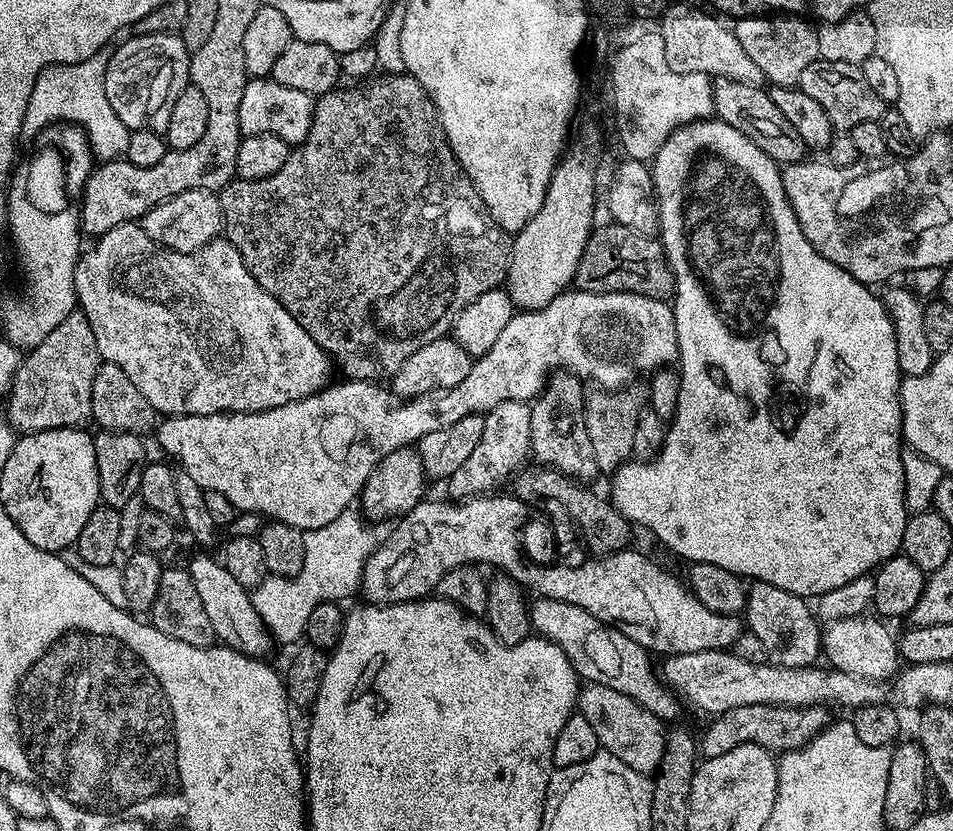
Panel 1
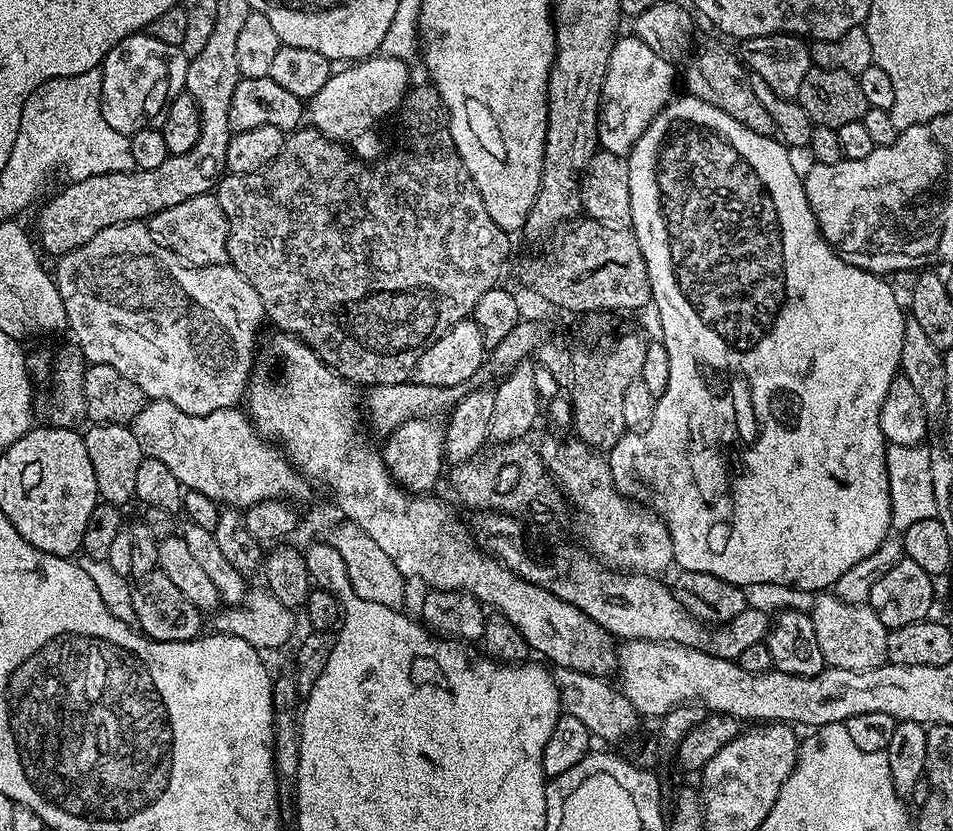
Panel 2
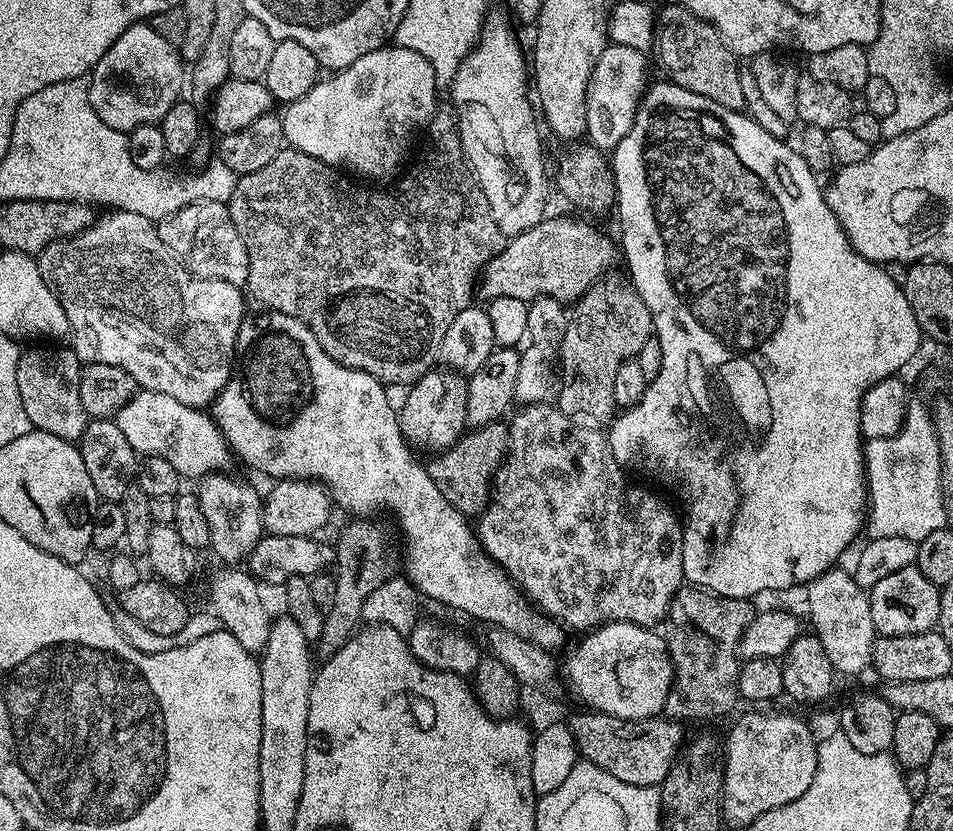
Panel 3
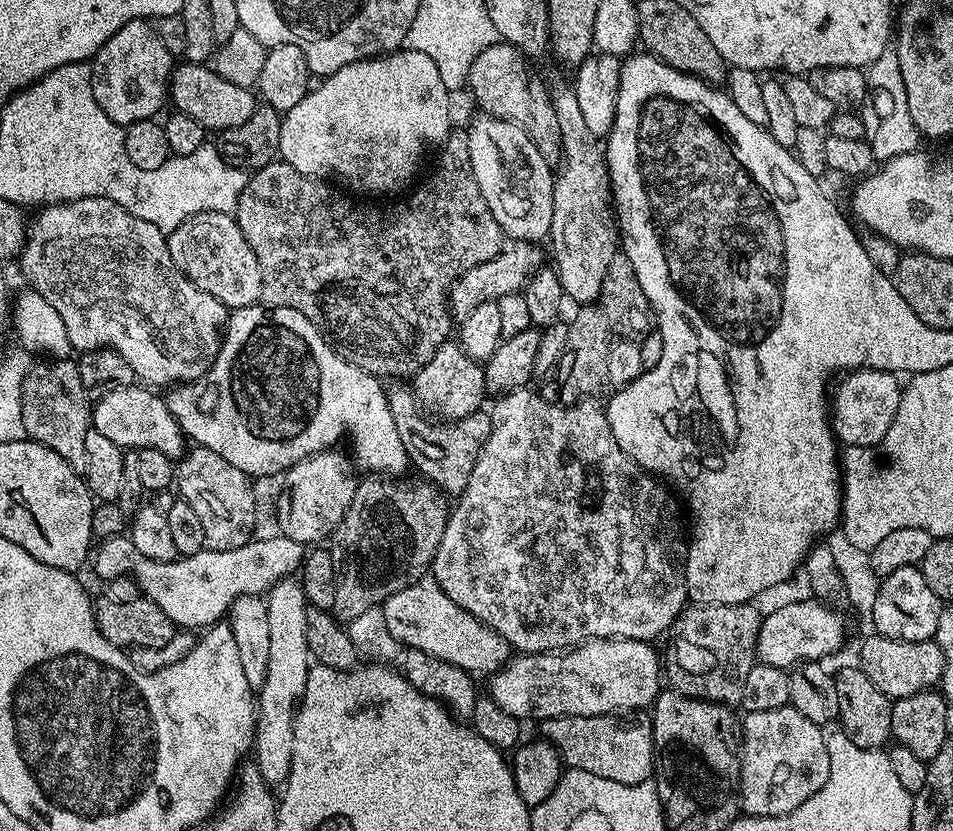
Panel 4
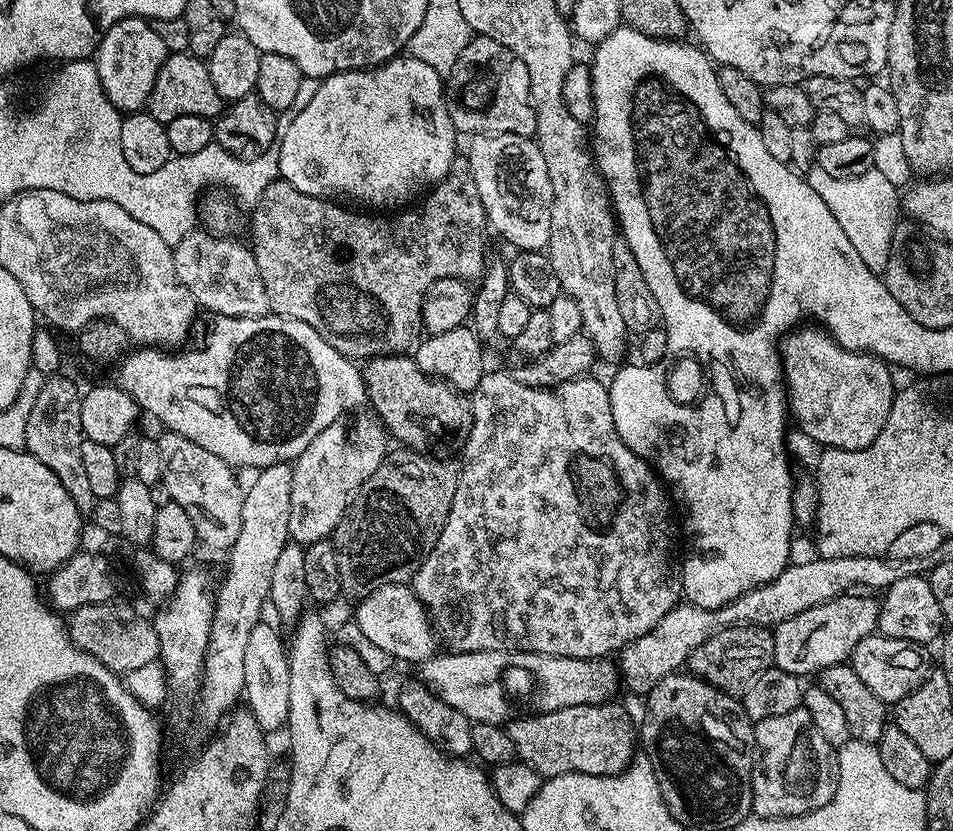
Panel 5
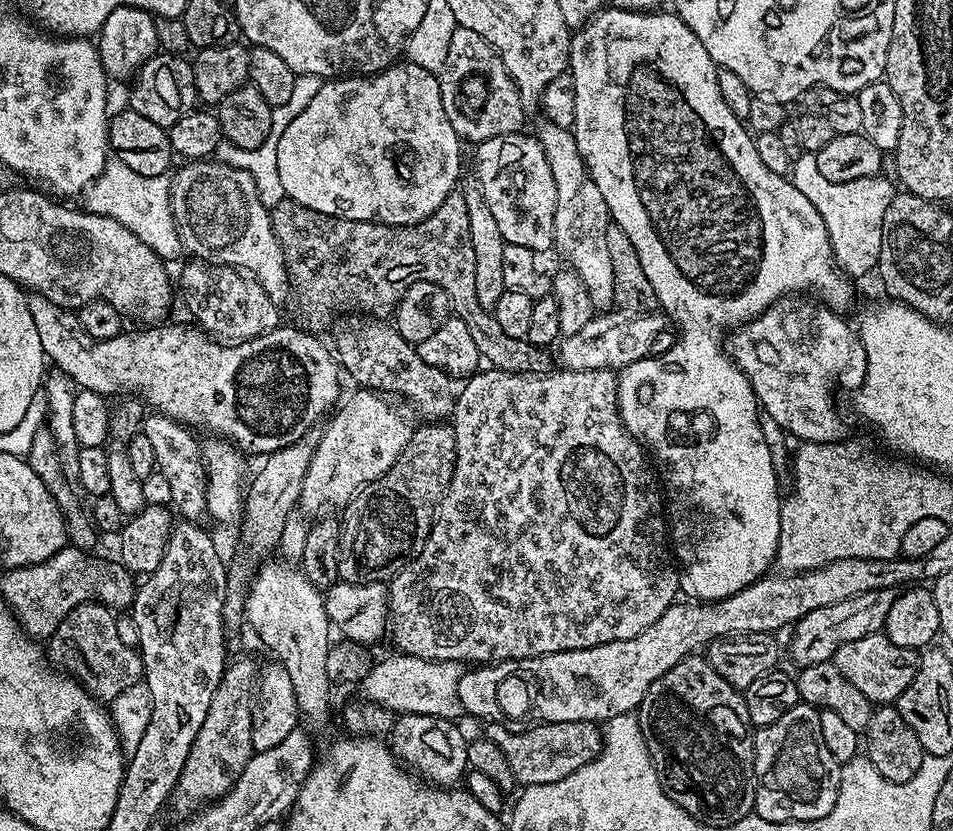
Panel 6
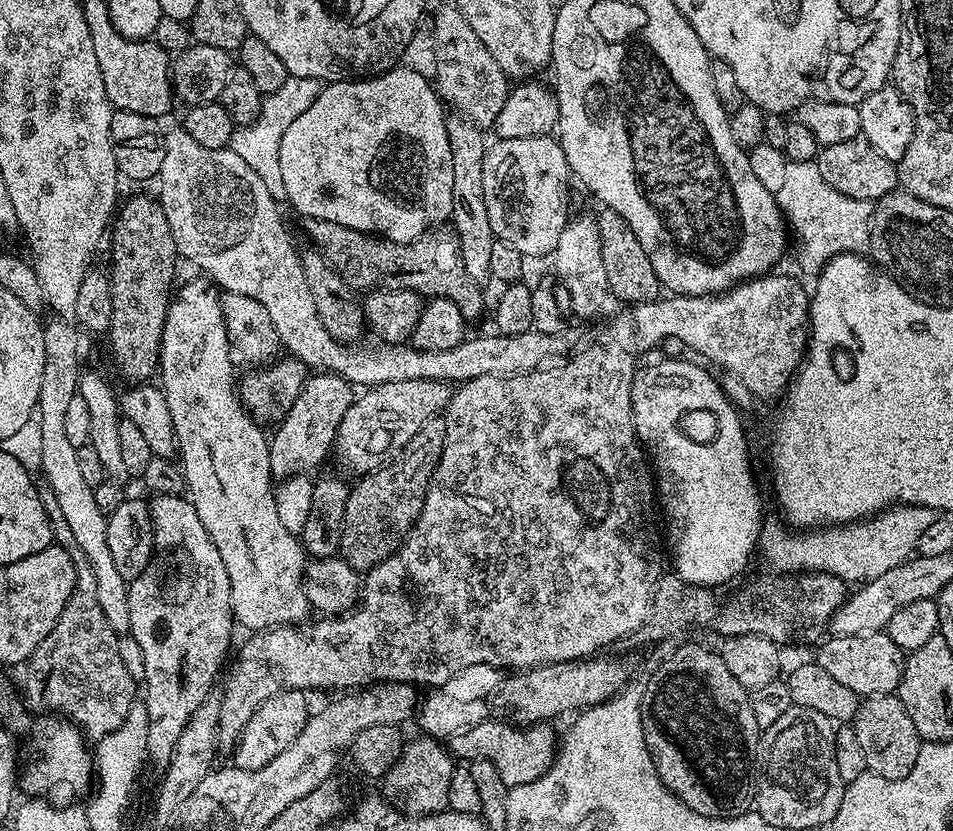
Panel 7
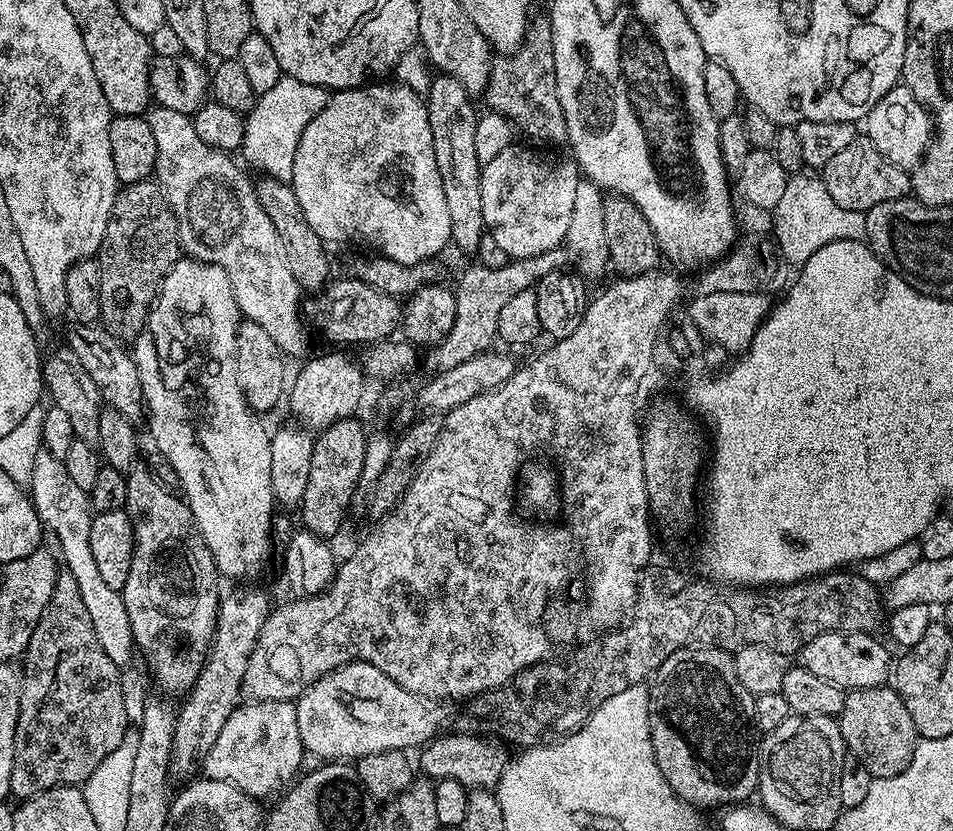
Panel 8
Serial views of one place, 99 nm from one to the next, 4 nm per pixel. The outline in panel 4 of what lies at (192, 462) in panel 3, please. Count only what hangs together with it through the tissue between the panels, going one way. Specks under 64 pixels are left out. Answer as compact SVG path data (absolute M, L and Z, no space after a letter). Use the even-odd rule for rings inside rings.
M136 382L130 386L122 386L122 390L110 390L110 394L95 401L91 427L125 450L153 448L162 450L162 454L173 458L183 457L186 452L185 434L170 414L165 397L155 396L152 392L155 391L151 387L141 386Z

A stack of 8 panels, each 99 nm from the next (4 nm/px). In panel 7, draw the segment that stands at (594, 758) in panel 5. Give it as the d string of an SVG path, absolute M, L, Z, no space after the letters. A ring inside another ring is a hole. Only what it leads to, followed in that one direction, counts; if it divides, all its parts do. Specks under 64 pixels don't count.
M484 720L481 724L472 724L465 732L460 732L453 738L450 743L450 751L453 757L462 759L464 762L474 760L485 760L486 762L494 762L494 770L498 770L498 774L502 777L502 782L509 788L517 788L526 782L534 782L538 778L542 778L542 774L546 774L546 770L550 770L550 766L556 762L556 753L558 751L558 732L556 732L551 723L543 722L531 726L513 726L511 723L503 722L499 724L496 720Z

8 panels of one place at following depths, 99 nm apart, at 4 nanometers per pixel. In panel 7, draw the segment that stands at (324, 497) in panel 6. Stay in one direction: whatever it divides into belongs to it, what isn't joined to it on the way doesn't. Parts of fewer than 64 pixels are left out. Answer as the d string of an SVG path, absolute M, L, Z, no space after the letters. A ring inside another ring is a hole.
M411 380L378 384L361 393L353 399L350 410L346 410L334 445L334 460L336 456L337 462L346 471L353 472L356 478L376 472L397 454L403 453L414 434L422 430L422 422L447 409L453 389L442 380Z

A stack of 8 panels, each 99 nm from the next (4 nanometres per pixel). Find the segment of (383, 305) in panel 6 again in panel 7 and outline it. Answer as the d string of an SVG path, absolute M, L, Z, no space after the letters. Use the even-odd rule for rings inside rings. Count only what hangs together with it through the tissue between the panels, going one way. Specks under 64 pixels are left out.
M305 219L304 232L309 236L311 247L319 250L323 253L325 259L328 260L328 264L341 276L344 281L348 283L349 288L353 290L359 290L359 288L364 288L363 290L375 290L378 288L409 288L411 292L418 292L421 296L425 298L435 298L441 296L446 298L450 302L454 302L454 306L458 306L458 310L462 310L462 318L466 322L472 322L476 320L484 312L484 296L482 293L481 285L475 284L470 278L470 274L466 274L466 266L462 266L462 254L460 253L460 247L458 246L458 238L456 233L449 230L447 227L440 226L431 232L425 232L424 235L419 236L416 240L410 241L408 244L395 244L392 240L386 240L379 236L373 236L366 232L359 232L358 230L350 230L346 226L338 226L336 222L326 222L325 220L309 220Z

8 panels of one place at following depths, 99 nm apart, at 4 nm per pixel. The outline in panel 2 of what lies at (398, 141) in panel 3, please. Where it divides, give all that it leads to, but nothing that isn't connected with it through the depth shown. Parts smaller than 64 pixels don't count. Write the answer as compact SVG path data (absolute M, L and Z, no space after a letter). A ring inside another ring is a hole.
M383 54L349 63L333 71L332 77L306 104L306 120L321 136L347 146L359 159L372 162L381 155L380 136L376 127L388 115L399 113L404 97L410 91L409 65L398 58Z

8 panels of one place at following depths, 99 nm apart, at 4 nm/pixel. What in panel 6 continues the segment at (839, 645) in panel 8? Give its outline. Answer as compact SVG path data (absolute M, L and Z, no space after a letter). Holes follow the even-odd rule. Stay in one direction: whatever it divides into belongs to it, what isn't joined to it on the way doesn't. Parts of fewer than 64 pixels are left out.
M872 632L866 638L858 638L854 642L846 642L846 646L838 646L834 663L842 678L850 682L857 690L862 690L866 698L876 706L888 706L895 702L910 682L914 682L914 674L920 665L917 649L894 646L890 638L878 632Z

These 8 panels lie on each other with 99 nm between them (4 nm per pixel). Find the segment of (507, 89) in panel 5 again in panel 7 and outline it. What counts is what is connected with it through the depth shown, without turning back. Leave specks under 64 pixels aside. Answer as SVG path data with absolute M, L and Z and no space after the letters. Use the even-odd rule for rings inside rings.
M444 5L436 12L430 28L434 54L438 58L438 70L434 77L434 87L440 93L440 99L449 109L465 116L481 129L488 130L495 125L502 106L510 91L510 77L494 62L494 54L482 46L482 38L474 34L470 22L452 5Z

